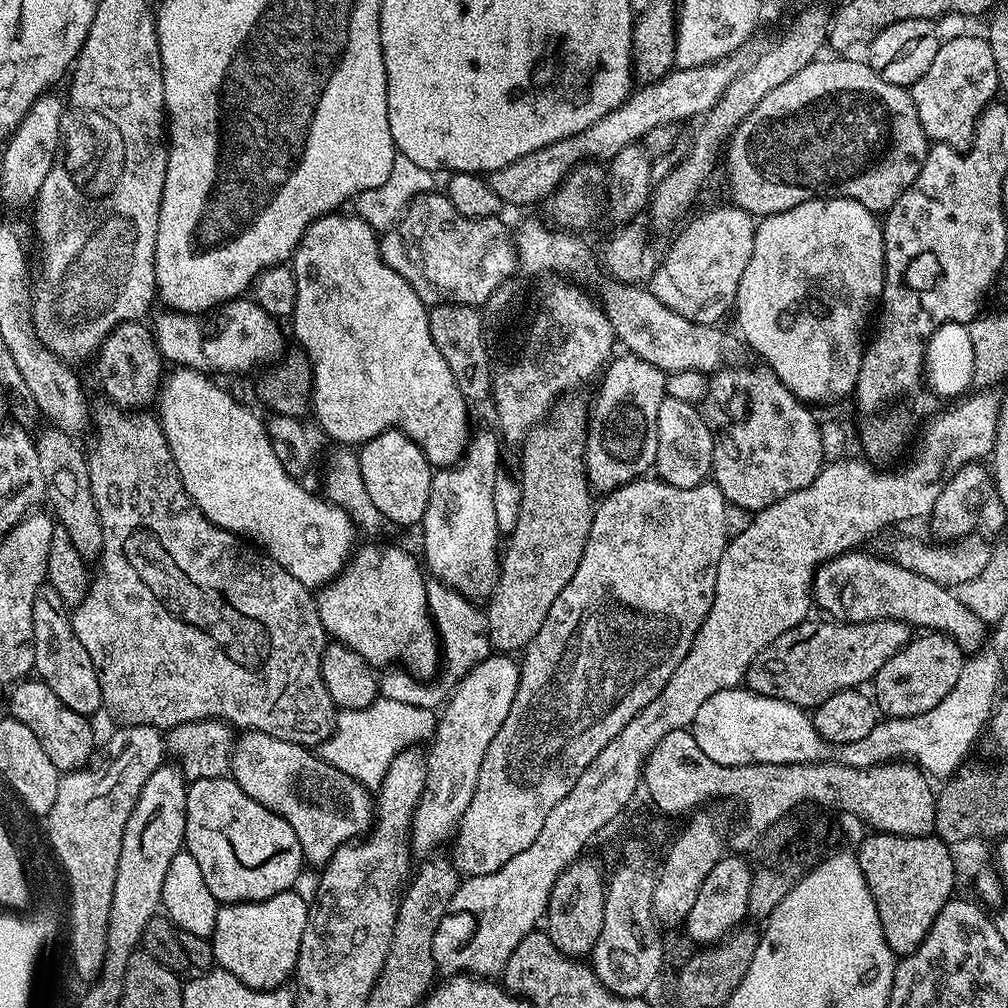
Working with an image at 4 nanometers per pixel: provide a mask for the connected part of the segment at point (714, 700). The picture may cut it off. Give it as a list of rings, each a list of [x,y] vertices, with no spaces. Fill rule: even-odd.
[[[991,644],[983,650],[969,655],[962,666],[962,674],[958,674],[958,682],[954,682],[954,690],[934,706],[934,710],[926,710],[926,714],[918,714],[910,718],[877,719],[874,730],[866,738],[857,742],[831,744],[824,740],[813,726],[811,715],[793,703],[784,699],[770,698],[758,695],[747,688],[737,686],[718,691],[713,697],[701,705],[695,715],[691,726],[692,736],[698,746],[705,751],[714,762],[719,765],[746,765],[758,764],[809,764],[825,763],[831,760],[835,764],[854,766],[855,768],[873,768],[876,764],[895,761],[897,758],[907,758],[915,763],[921,772],[929,777],[951,777],[960,771],[968,751],[976,744],[980,732],[985,731],[986,725],[991,721],[993,711],[998,703],[996,691],[1000,688],[1000,679],[1004,676],[1004,660],[991,648]]]

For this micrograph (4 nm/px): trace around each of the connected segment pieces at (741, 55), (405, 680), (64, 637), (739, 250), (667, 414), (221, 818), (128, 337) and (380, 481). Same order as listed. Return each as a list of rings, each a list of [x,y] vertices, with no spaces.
[[[752,42],[743,44],[741,48],[713,64],[676,68],[667,76],[640,86],[644,88],[637,87],[626,103],[618,110],[606,114],[606,118],[598,118],[594,126],[490,172],[486,178],[488,185],[498,195],[501,203],[507,205],[510,203],[520,206],[536,204],[539,200],[540,203],[547,201],[577,164],[610,162],[616,157],[618,150],[622,150],[628,144],[643,141],[647,132],[654,130],[659,124],[675,124],[688,120],[691,116],[703,117],[716,105],[718,98],[722,98],[726,86],[730,86],[730,82],[738,79],[756,60],[758,48],[754,45]]]
[[[431,579],[426,584],[428,611],[436,626],[437,635],[442,645],[443,666],[440,675],[430,683],[420,678],[415,678],[412,674],[402,668],[392,668],[378,682],[378,690],[381,697],[422,706],[422,708],[439,709],[448,698],[452,696],[453,690],[458,682],[478,664],[492,654],[492,647],[489,642],[488,617],[483,609],[478,610],[467,597],[460,592],[454,591],[447,584],[441,583],[437,579]]]
[[[41,584],[38,594],[34,594],[32,621],[35,675],[46,686],[50,686],[50,690],[54,690],[58,698],[62,698],[67,708],[74,710],[79,716],[95,717],[95,712],[99,713],[102,708],[98,674],[94,670],[94,662],[90,662],[90,654],[86,654],[86,646],[82,646],[82,642],[78,642],[74,634],[69,605],[62,602],[62,597],[52,584]]]
[[[727,207],[714,208],[701,216],[693,215],[675,233],[676,241],[665,256],[663,253],[659,257],[652,272],[650,291],[654,298],[658,298],[662,306],[670,306],[674,314],[690,318],[690,322],[716,324],[727,312],[729,315],[733,311],[738,282],[742,282],[750,254],[754,254],[757,221],[746,210]]]
[[[665,395],[658,409],[658,454],[654,472],[670,486],[693,488],[705,483],[712,471],[712,435],[695,404],[678,402]]]
[[[222,776],[202,778],[188,784],[184,843],[194,862],[198,862],[202,869],[202,878],[206,878],[210,894],[214,894],[221,905],[265,900],[274,894],[295,889],[300,871],[306,868],[302,842],[298,842],[298,834],[294,834],[294,826],[290,826],[290,822],[286,822],[278,814],[266,810],[266,806],[254,802],[254,798],[241,790],[235,780]]]
[[[127,320],[114,330],[100,343],[99,352],[95,353],[96,376],[100,379],[100,388],[105,392],[107,399],[119,408],[125,410],[144,410],[149,407],[148,403],[157,399],[160,385],[166,375],[166,364],[160,352],[156,349],[156,338],[151,327],[148,328],[140,320]]]
[[[393,430],[359,445],[358,455],[362,481],[378,510],[399,526],[419,525],[426,514],[426,502],[430,502],[430,482],[434,471],[423,450],[405,432]]]

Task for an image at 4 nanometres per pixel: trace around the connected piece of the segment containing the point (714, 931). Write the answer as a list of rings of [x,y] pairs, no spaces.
[[[725,854],[714,866],[714,870],[706,874],[706,880],[698,889],[698,898],[694,898],[694,906],[690,906],[690,914],[682,925],[683,931],[688,931],[689,938],[696,943],[696,946],[715,944],[732,929],[741,927],[748,916],[753,871],[753,865],[748,865],[742,857]]]

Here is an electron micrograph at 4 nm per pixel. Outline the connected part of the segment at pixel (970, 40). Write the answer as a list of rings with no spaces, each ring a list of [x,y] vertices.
[[[952,36],[941,43],[930,70],[910,86],[918,122],[932,144],[945,144],[966,150],[976,136],[976,123],[984,109],[997,99],[1000,92],[998,66],[994,66],[994,50],[980,36]]]

